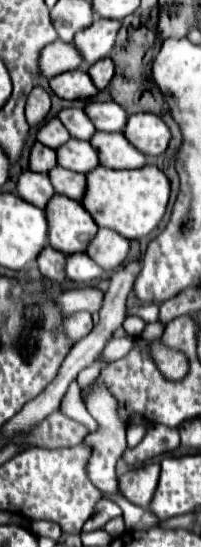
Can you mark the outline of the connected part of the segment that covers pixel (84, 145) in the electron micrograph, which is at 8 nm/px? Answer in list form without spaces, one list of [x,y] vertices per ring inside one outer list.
[[[71,138],[65,146],[61,146],[57,150],[57,156],[59,156],[59,166],[81,174],[87,174],[99,166],[97,150],[89,142],[75,138]]]

